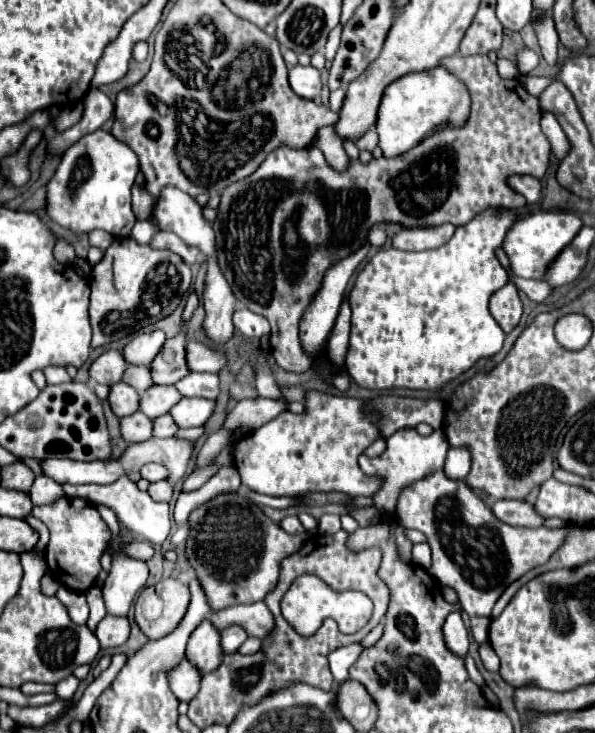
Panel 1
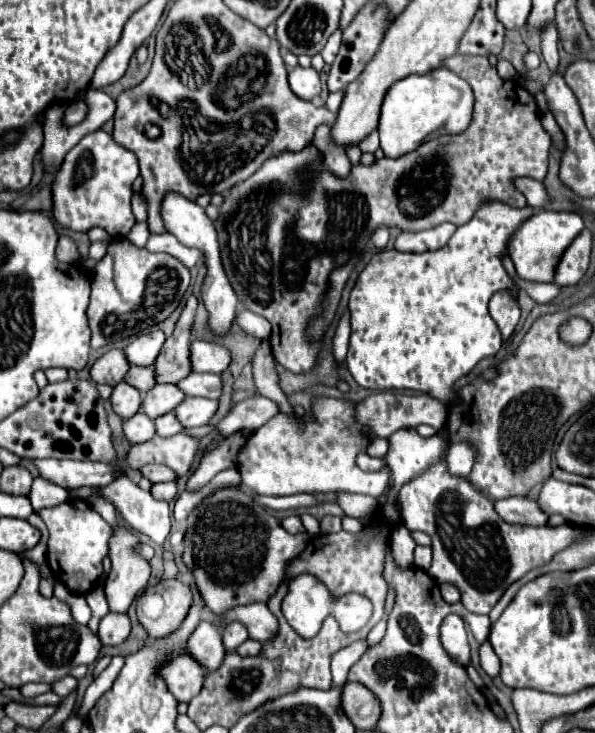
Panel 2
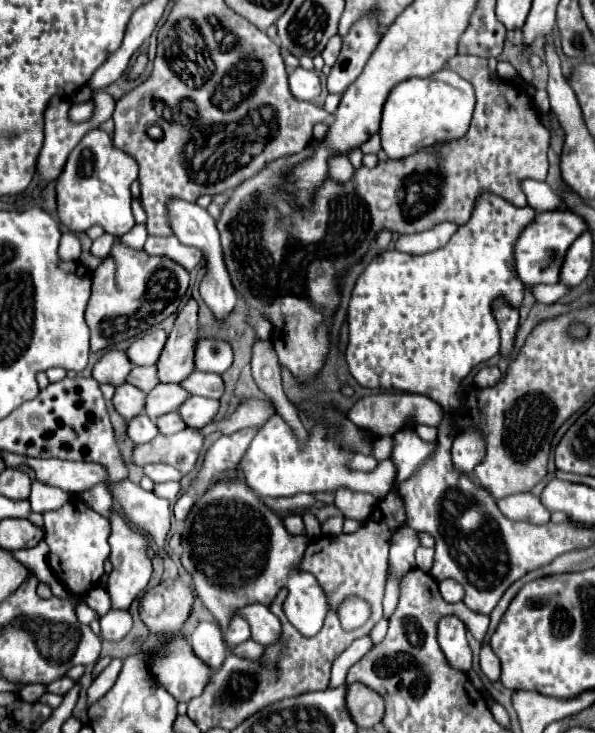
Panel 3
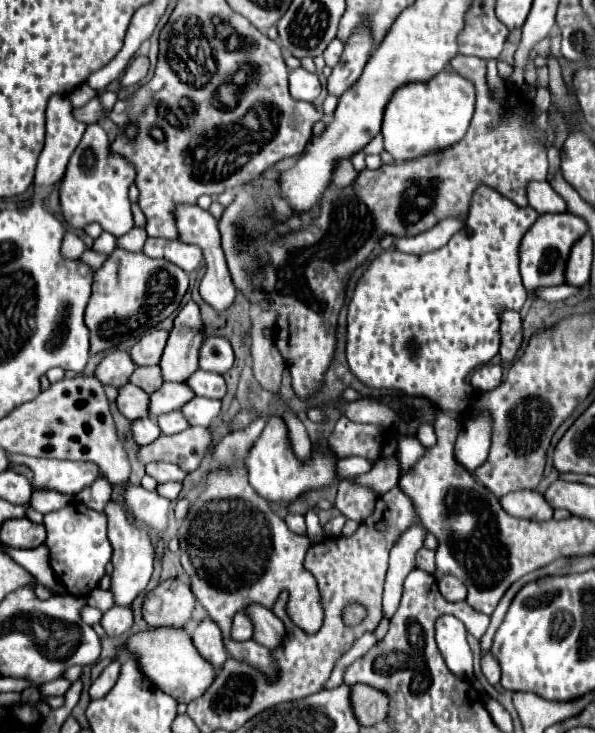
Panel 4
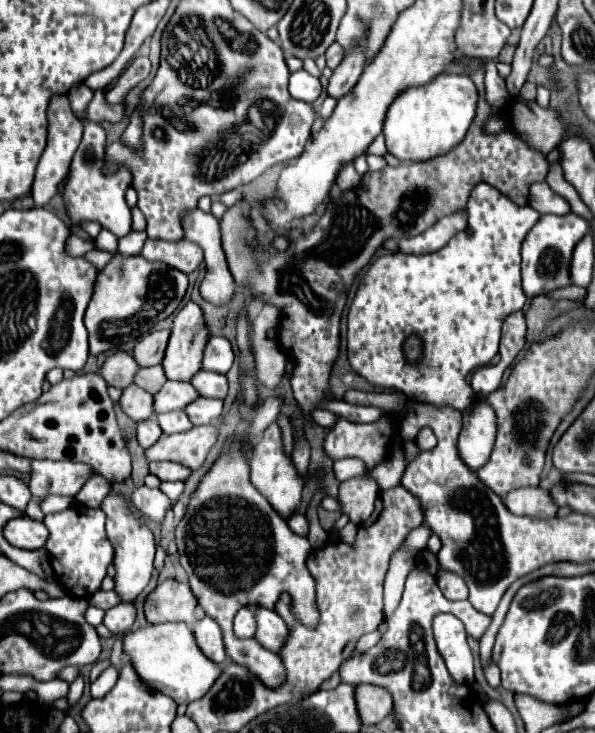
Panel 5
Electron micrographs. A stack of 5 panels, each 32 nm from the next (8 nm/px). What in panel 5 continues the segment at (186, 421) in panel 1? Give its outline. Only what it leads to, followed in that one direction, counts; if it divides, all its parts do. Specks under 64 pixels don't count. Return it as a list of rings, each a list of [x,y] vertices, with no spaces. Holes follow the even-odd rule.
[[[198,398],[192,404],[188,404],[184,410],[190,416],[192,424],[200,426],[200,424],[212,424],[214,420],[218,420],[222,416],[222,406],[224,406],[222,400]]]

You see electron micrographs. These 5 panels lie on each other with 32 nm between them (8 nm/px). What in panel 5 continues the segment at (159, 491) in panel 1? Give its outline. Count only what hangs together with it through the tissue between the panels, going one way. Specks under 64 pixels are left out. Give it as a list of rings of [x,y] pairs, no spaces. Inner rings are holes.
[[[162,482],[162,484],[160,484],[160,490],[162,490],[172,502],[176,502],[176,500],[180,498],[182,490],[184,490],[184,482]]]

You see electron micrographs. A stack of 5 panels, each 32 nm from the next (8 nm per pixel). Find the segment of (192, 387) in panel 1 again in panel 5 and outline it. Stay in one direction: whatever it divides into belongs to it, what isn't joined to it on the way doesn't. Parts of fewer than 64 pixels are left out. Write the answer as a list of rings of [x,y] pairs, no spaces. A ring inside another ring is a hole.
[[[200,370],[190,382],[200,392],[200,396],[206,396],[206,398],[226,398],[228,394],[228,380],[224,374],[218,374],[218,372]]]

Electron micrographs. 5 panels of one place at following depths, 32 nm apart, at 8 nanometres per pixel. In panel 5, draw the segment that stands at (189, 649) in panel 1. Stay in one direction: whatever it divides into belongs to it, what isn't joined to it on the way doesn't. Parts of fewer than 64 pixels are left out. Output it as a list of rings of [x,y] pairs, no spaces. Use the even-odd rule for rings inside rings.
[[[204,616],[202,620],[194,622],[194,636],[196,636],[200,650],[210,660],[214,660],[216,664],[222,664],[226,660],[222,632],[220,632],[220,626],[216,624],[216,620],[212,620],[210,616]]]

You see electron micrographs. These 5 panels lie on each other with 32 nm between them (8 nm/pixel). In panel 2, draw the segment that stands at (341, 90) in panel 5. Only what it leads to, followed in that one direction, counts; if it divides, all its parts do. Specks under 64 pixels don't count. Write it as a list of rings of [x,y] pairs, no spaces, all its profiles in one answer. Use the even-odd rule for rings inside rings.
[[[370,2],[358,12],[358,16],[352,20],[352,24],[344,30],[340,52],[330,68],[330,74],[328,74],[328,90],[330,92],[344,90],[350,82],[354,82],[362,74],[364,66],[372,60],[372,56],[376,54],[376,50],[384,38],[384,30],[388,28],[386,18],[388,18],[388,10],[380,2]]]

